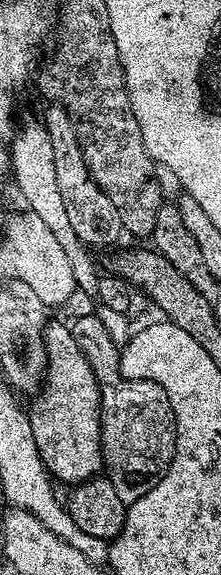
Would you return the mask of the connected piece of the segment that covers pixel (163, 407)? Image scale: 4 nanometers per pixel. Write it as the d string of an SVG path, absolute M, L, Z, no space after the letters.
M97 314L72 319L69 327L99 383L105 475L113 482L113 490L117 490L121 502L130 506L161 482L175 457L175 415L169 394L157 382L130 380L121 374L120 345L109 336Z

